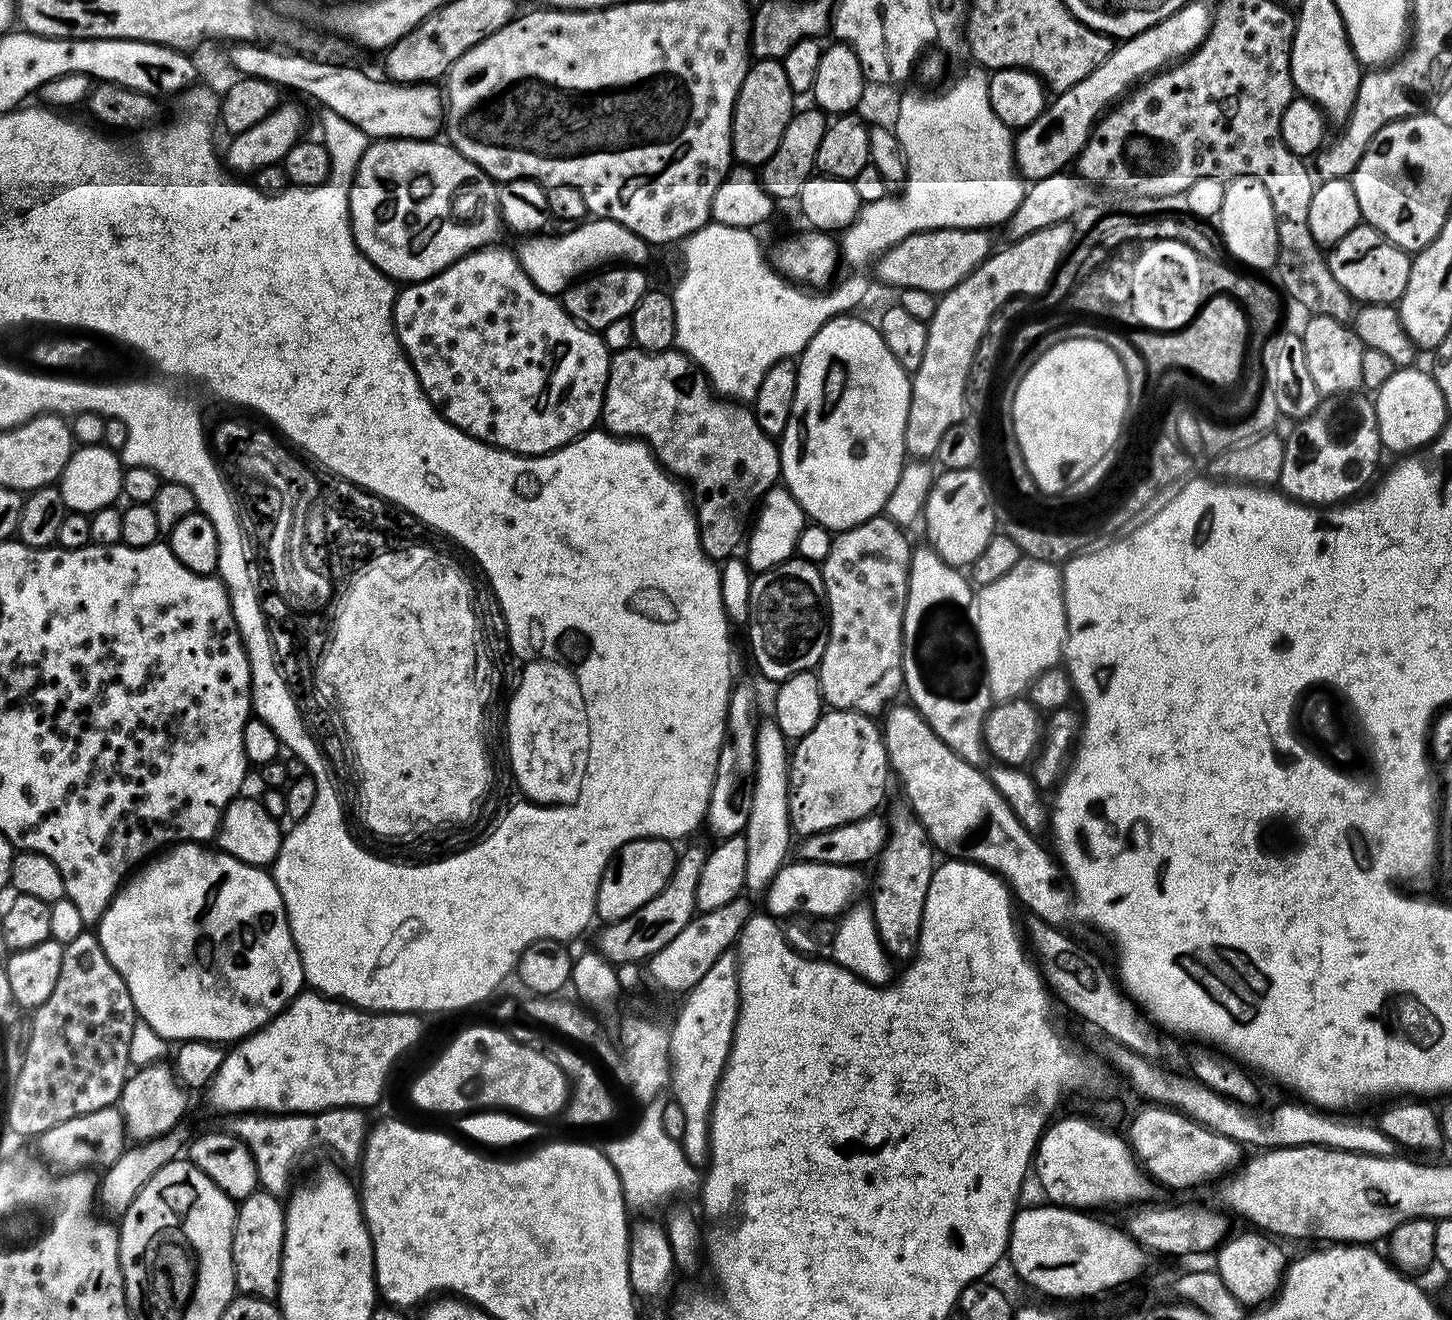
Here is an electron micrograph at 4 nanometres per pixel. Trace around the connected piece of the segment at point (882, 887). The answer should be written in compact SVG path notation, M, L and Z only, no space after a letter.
M905 812L898 813L896 821L891 821L888 839L878 857L880 874L876 878L876 893L870 901L880 940L892 958L913 955L920 933L922 910L926 906L926 890L930 886L934 867L934 845L928 838L928 831L921 826L919 820Z

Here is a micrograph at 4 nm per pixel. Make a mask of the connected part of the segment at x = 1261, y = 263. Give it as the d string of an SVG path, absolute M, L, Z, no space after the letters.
M1236 176L1227 181L1218 222L1229 254L1234 259L1241 260L1248 267L1245 269L1264 274L1267 268L1277 267L1280 259L1280 239L1276 229L1276 215L1270 202L1270 194L1266 194L1266 186L1261 180L1255 180L1252 176Z

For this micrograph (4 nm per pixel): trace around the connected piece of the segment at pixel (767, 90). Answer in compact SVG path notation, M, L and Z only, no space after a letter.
M760 58L749 67L746 78L739 88L739 94L736 95L732 116L730 112L732 152L737 163L758 168L773 156L794 114L792 99L794 93L790 82L786 82L786 70L779 59Z

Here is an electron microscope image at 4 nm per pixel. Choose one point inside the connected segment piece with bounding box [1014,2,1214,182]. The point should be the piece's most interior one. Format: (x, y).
(1044, 148)

